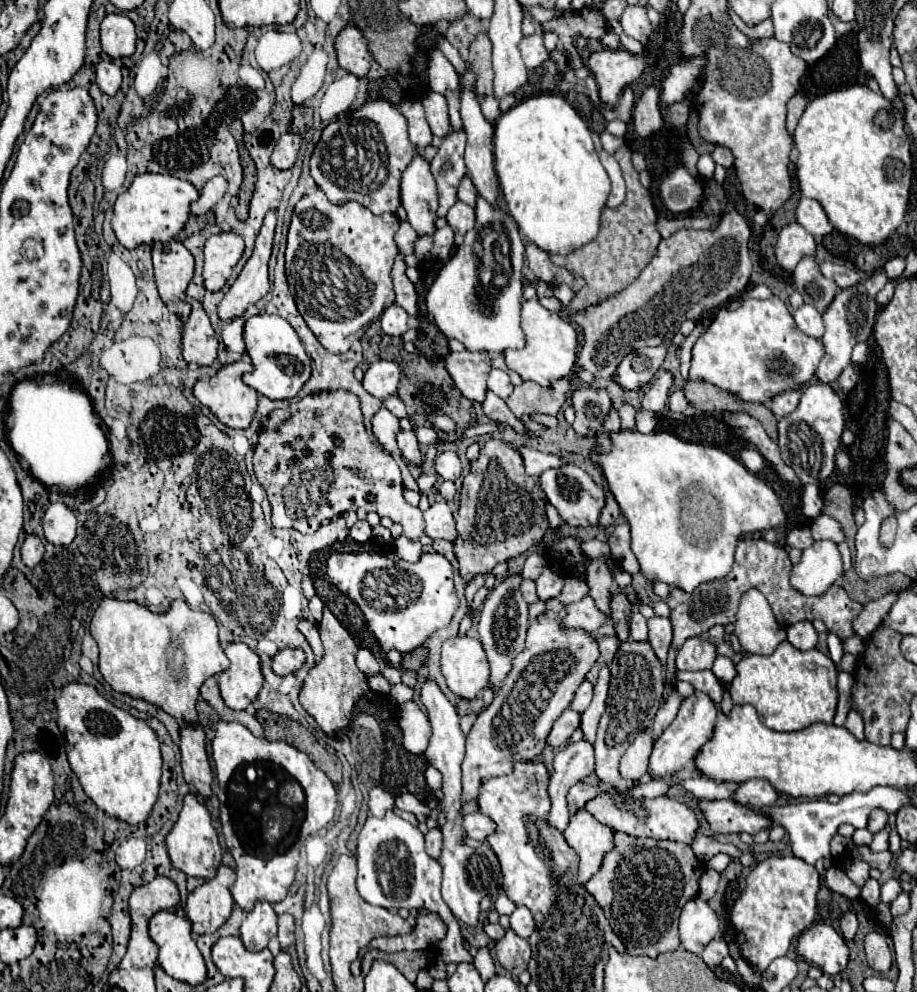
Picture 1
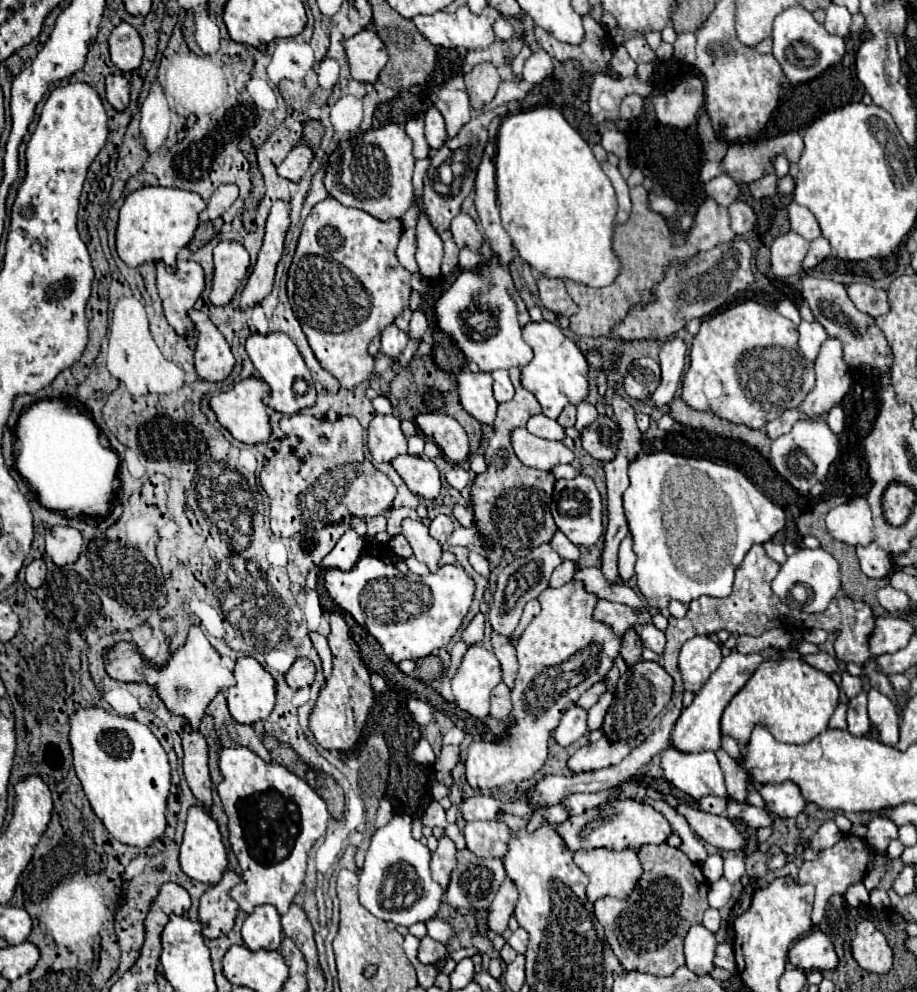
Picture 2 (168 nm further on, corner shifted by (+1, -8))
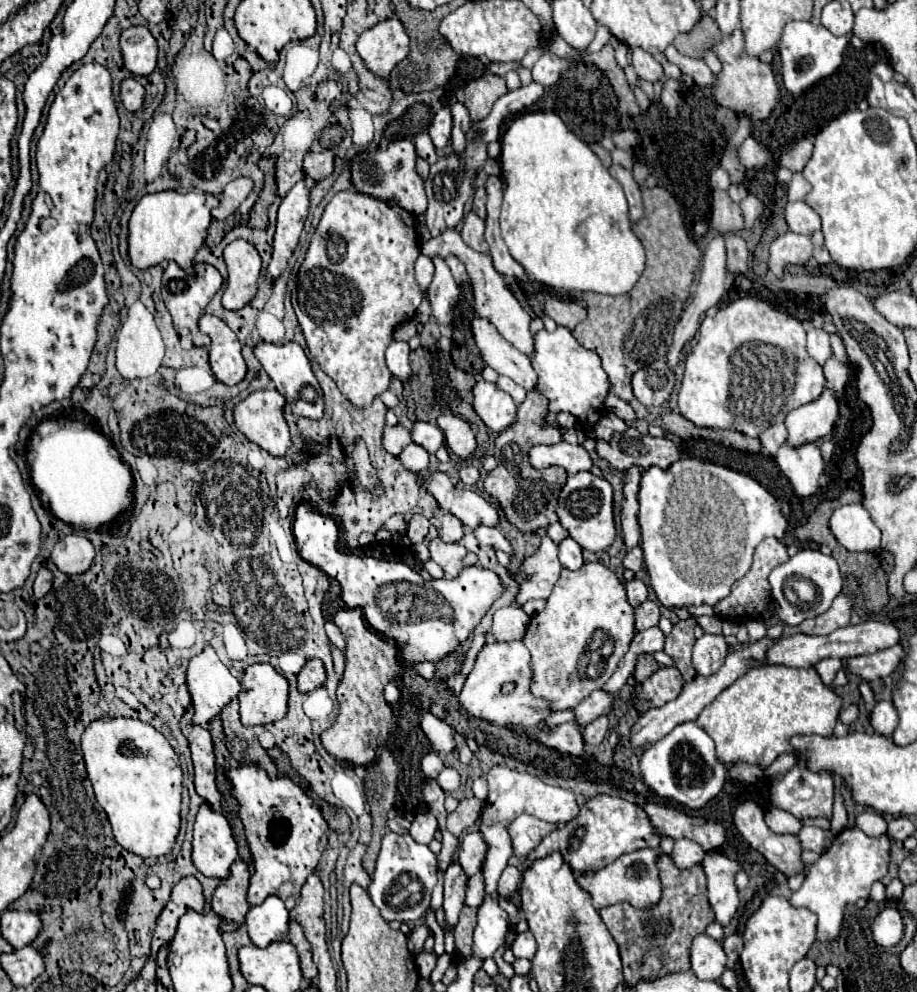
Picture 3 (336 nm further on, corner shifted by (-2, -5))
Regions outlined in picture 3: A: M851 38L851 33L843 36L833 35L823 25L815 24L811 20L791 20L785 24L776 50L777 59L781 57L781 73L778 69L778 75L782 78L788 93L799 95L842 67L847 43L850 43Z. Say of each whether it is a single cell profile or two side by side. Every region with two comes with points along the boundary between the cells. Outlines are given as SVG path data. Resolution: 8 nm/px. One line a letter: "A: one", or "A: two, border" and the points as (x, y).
A: one

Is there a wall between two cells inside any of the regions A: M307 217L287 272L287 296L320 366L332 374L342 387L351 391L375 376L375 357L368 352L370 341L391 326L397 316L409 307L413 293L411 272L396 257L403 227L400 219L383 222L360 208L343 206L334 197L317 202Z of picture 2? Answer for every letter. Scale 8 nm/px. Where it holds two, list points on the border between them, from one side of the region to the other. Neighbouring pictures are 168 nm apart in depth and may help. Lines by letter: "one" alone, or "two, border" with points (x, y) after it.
A: one

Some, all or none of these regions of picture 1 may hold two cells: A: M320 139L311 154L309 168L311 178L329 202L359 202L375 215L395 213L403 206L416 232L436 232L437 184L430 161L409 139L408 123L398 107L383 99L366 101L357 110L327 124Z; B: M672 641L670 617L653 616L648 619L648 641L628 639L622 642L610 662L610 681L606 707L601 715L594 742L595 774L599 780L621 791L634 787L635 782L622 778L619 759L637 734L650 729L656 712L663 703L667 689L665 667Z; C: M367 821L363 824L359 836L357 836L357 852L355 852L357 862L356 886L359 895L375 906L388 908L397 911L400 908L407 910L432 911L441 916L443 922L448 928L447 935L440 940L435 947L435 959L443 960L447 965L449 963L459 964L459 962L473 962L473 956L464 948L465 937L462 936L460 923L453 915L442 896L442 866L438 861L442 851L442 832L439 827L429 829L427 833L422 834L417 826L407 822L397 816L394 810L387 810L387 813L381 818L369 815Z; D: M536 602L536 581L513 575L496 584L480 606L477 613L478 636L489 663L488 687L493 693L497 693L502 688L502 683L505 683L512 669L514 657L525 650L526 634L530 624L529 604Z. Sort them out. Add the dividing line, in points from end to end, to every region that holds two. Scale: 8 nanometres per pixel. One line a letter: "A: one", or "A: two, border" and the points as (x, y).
A: two, border (420, 151), (410, 159), (402, 170), (399, 180), (399, 201), (401, 205)
B: two, border (648, 641), (654, 654), (664, 667)
C: two, border (424, 836), (424, 849), (437, 859)
D: two, border (522, 578), (519, 582), (520, 594), (529, 603)

